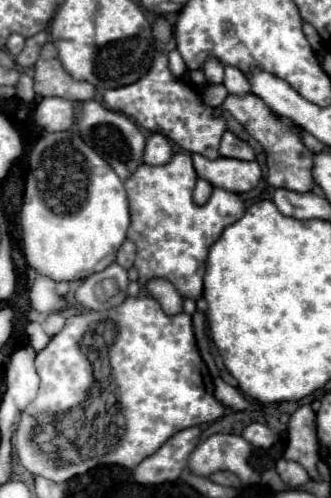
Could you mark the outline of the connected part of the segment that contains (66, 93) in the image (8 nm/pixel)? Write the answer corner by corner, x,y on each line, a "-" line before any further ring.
47,43
43,47
45,55
39,57
35,63
35,91
41,97
63,97
69,101
87,101
89,97
95,97
95,87
85,81
73,81
65,75
61,69
61,63
57,59
57,51
53,43

